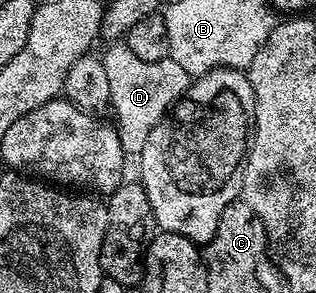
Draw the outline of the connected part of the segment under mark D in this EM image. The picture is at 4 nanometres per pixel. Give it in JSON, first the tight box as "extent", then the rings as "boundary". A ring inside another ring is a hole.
{"extent":[101,41,191,157],"boundary":[[[115,41],[107,47],[101,58],[109,84],[110,104],[118,117],[115,120],[118,139],[126,156],[137,157],[143,151],[153,125],[168,114],[176,100],[188,90],[191,76],[170,56],[159,62],[145,62],[134,56],[126,42]]]}

